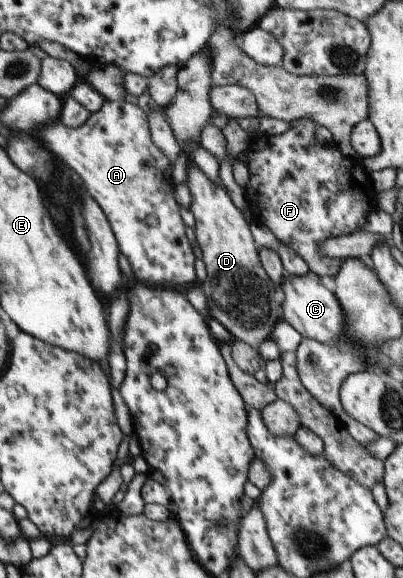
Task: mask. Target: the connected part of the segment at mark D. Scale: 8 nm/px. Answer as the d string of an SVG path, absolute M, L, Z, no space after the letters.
M188 161L186 171L186 183L191 195L188 209L194 217L195 241L201 251L200 259L206 271L206 277L199 283L199 286L206 301L208 316L218 321L231 335L232 340L243 342L258 351L259 345L269 339L271 330L281 319L282 295L262 268L249 226L240 210L231 202L227 191L222 190L220 186L213 185L197 166L189 165L190 162Z

